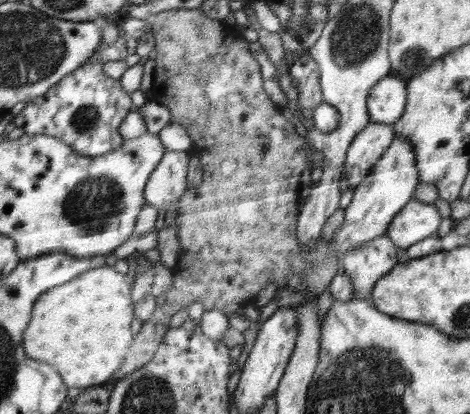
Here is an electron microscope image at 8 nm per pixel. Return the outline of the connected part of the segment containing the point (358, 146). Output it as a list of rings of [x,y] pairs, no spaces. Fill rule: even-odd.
[[[371,121],[349,147],[345,161],[346,182],[350,188],[360,185],[376,168],[394,142],[393,125]]]

